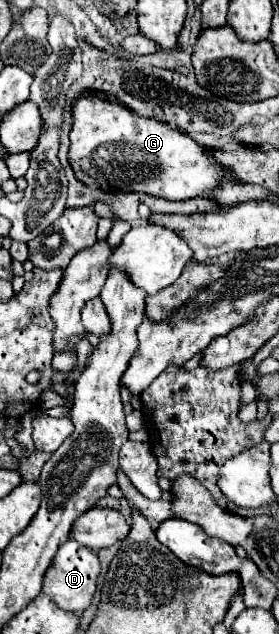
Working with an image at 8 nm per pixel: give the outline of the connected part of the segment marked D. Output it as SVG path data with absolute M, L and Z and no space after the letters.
M68 539L66 543L62 543L58 547L56 557L52 559L52 565L48 567L46 575L44 575L44 587L42 593L48 595L58 607L66 609L66 611L74 611L74 613L82 613L84 609L90 607L94 593L96 593L96 583L98 583L98 575L100 575L100 561L98 555L94 551L90 551L88 547L80 545L74 539Z

